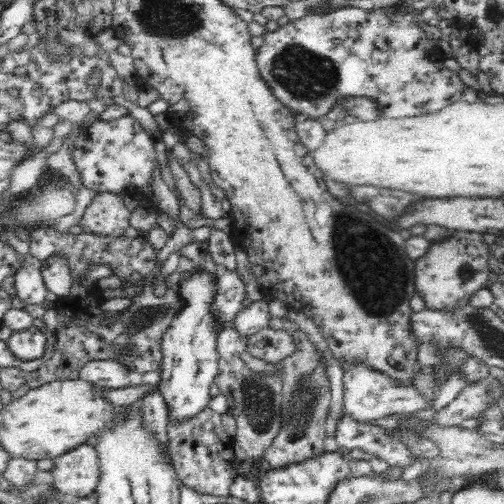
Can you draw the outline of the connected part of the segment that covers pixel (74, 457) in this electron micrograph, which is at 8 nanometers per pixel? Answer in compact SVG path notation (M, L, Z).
M95 443L83 444L53 458L48 464L60 494L74 501L97 492L101 457Z

